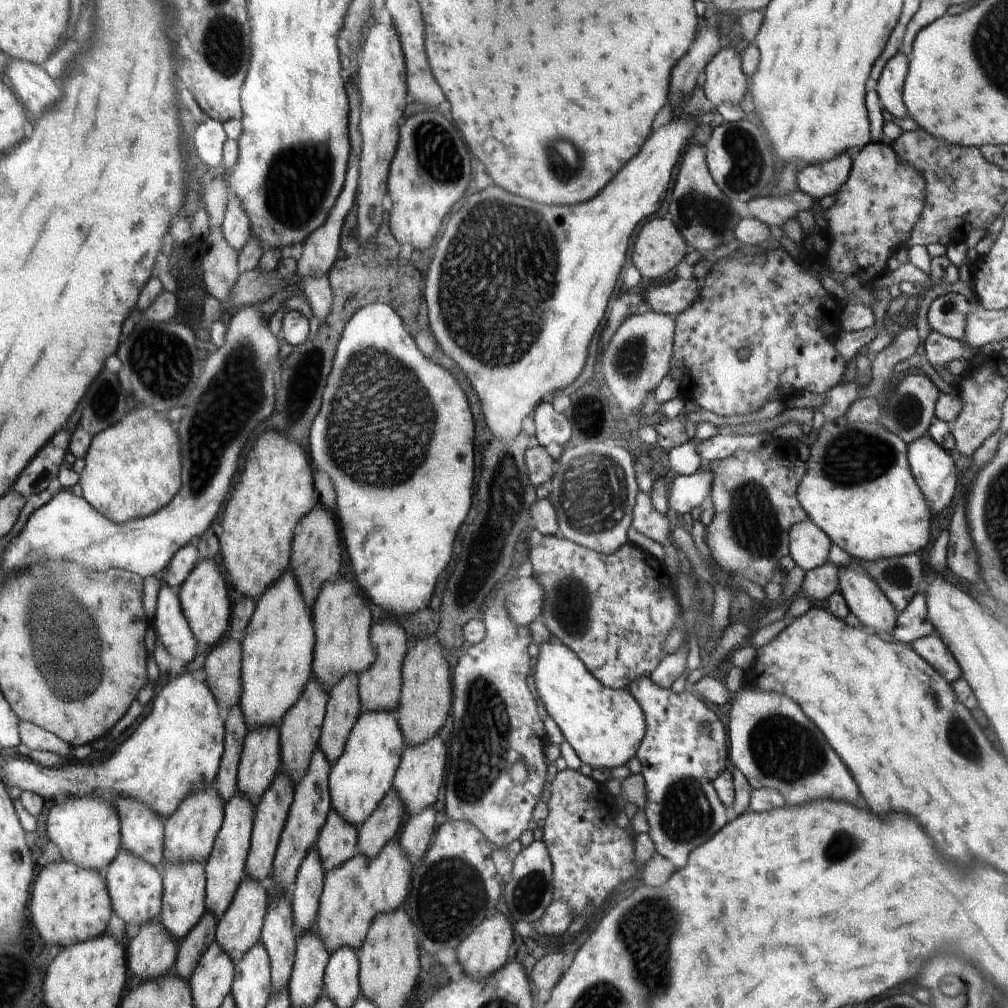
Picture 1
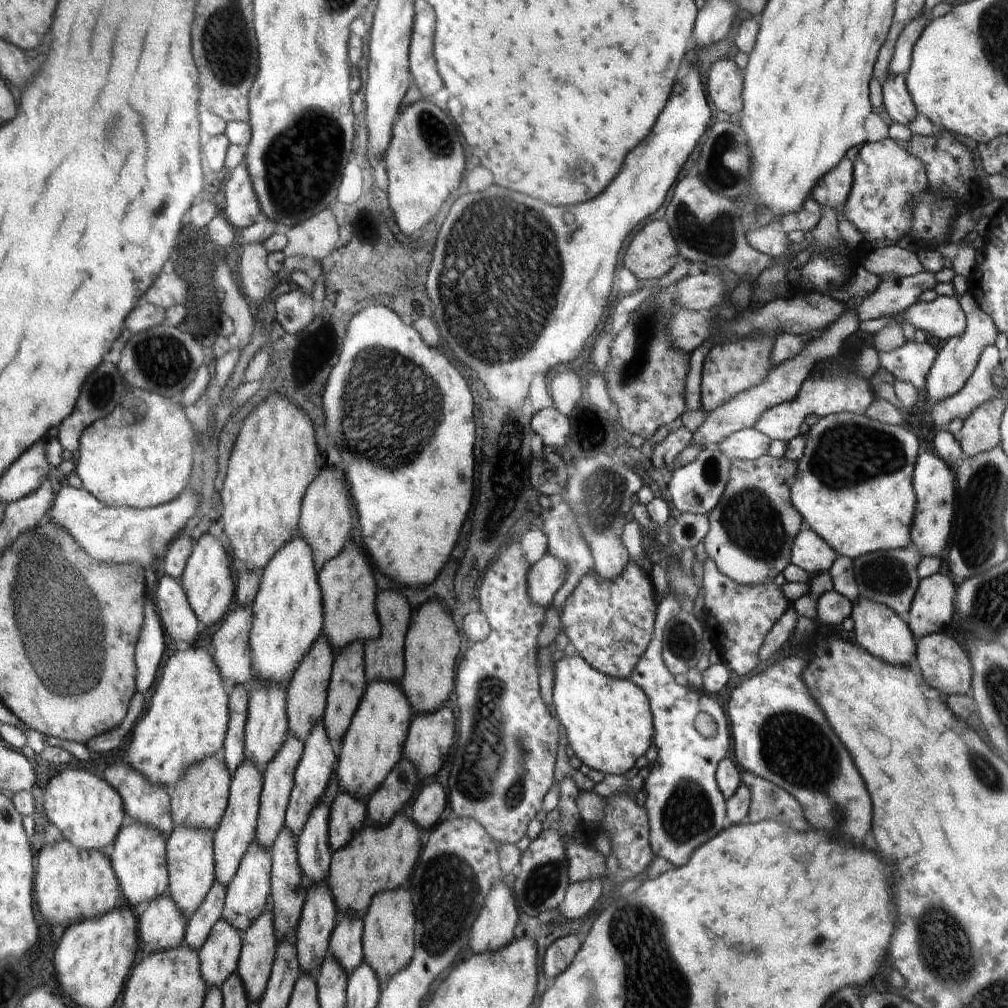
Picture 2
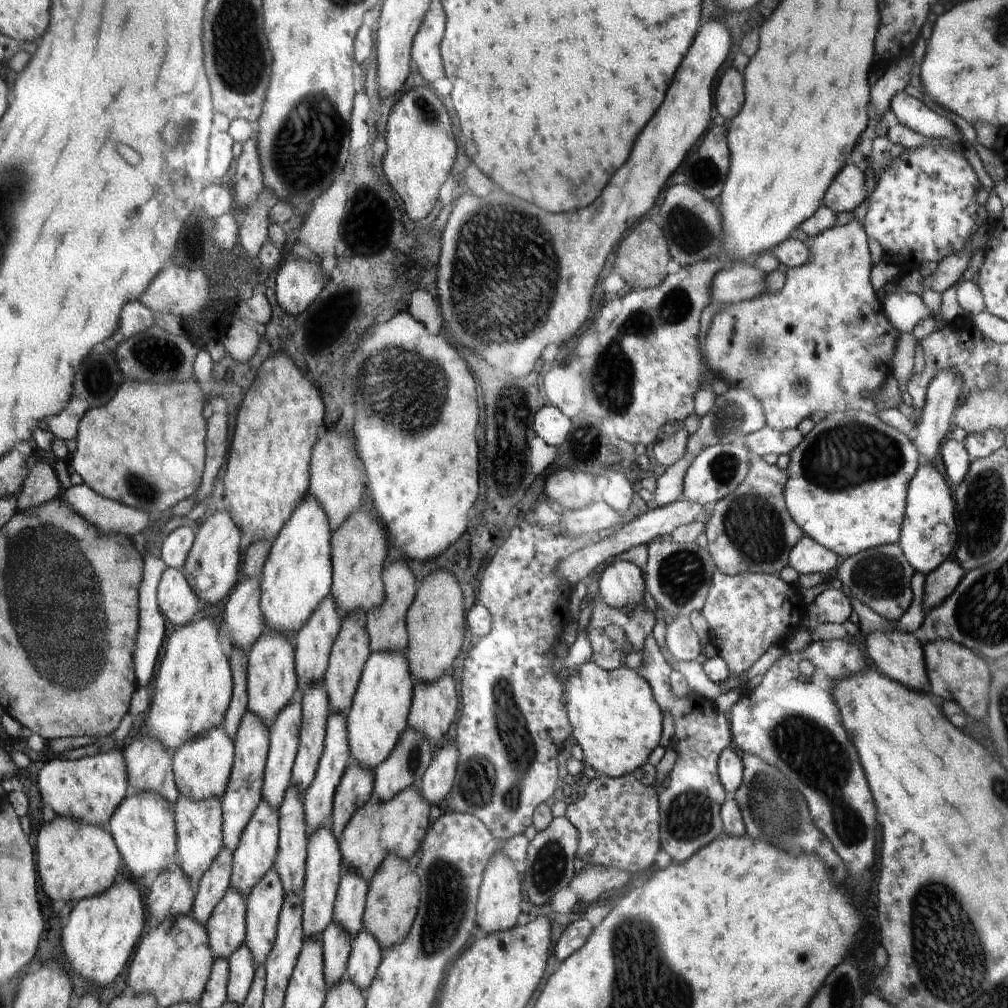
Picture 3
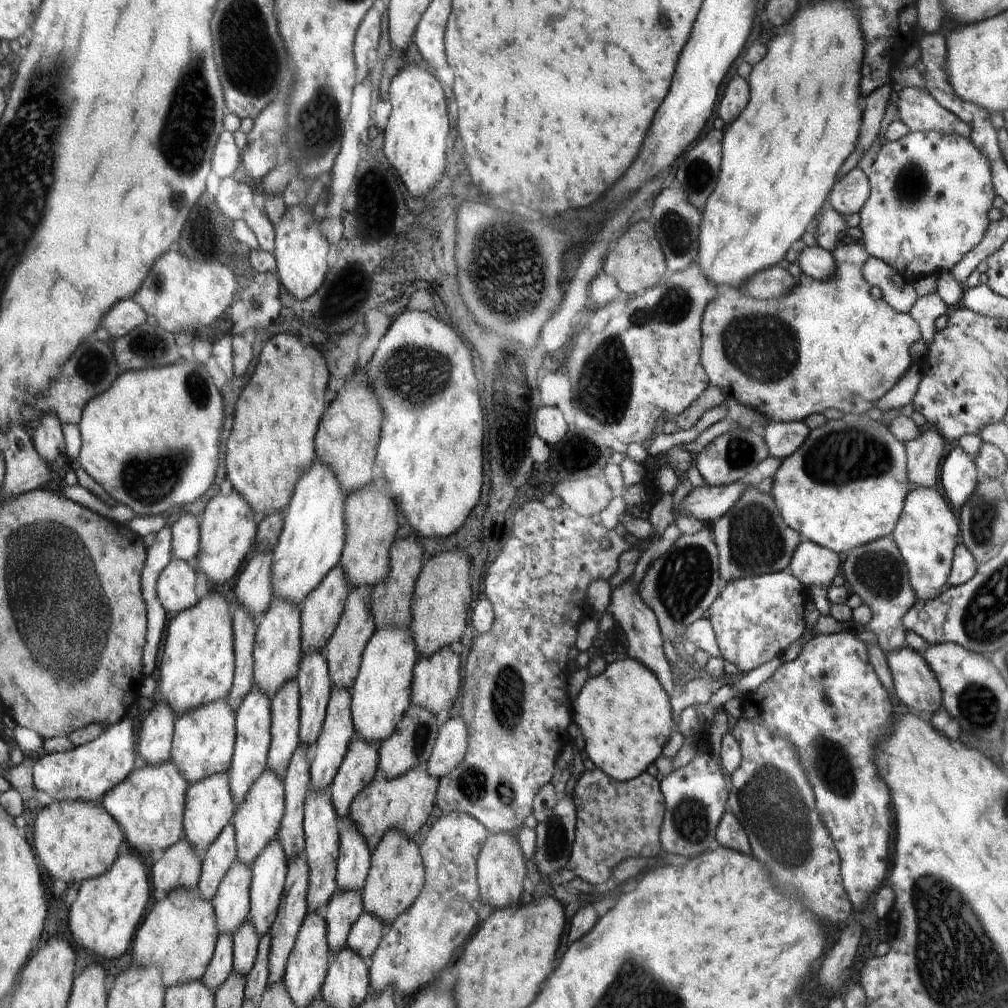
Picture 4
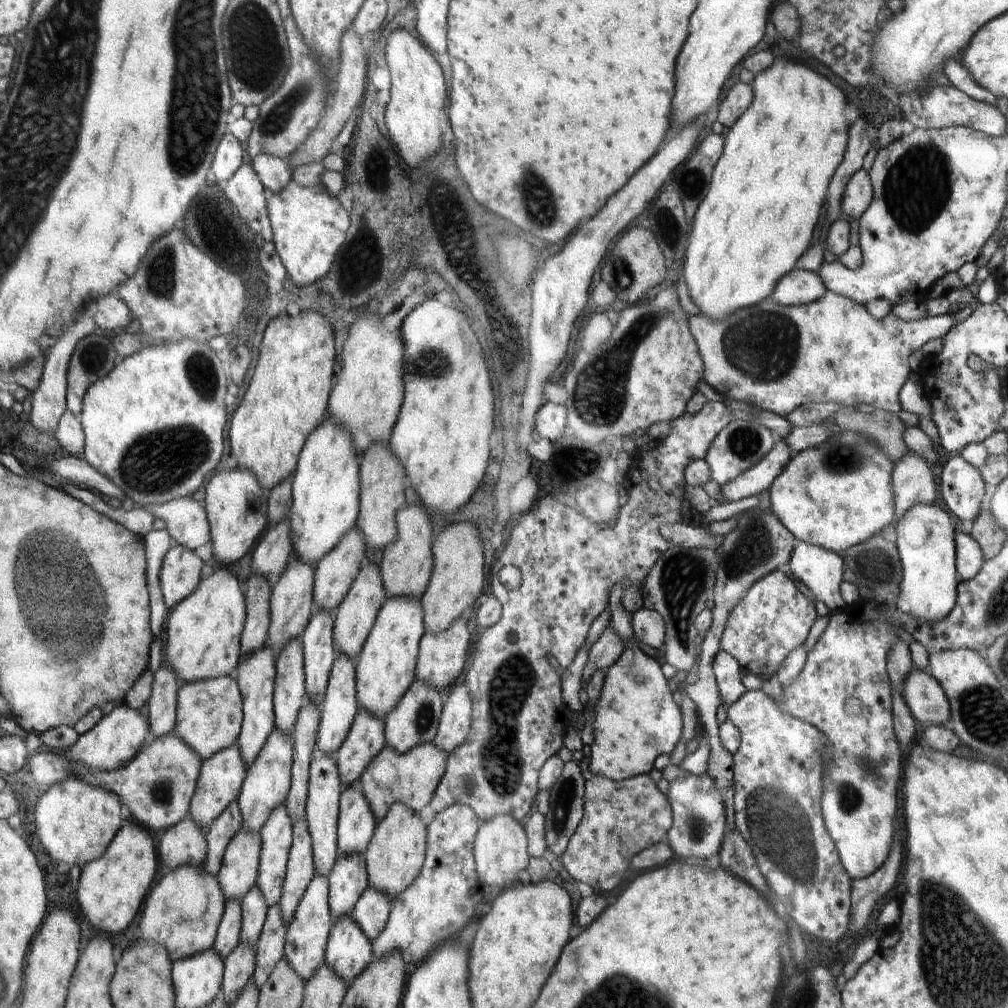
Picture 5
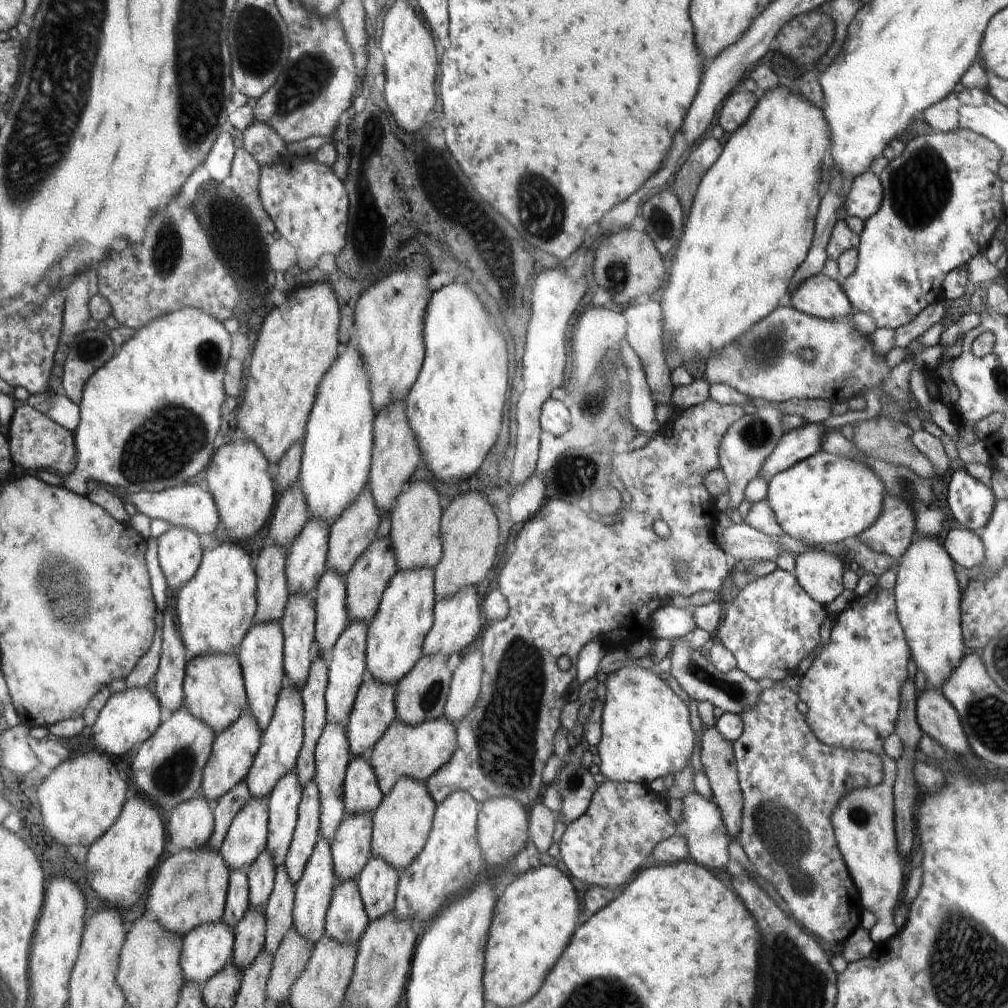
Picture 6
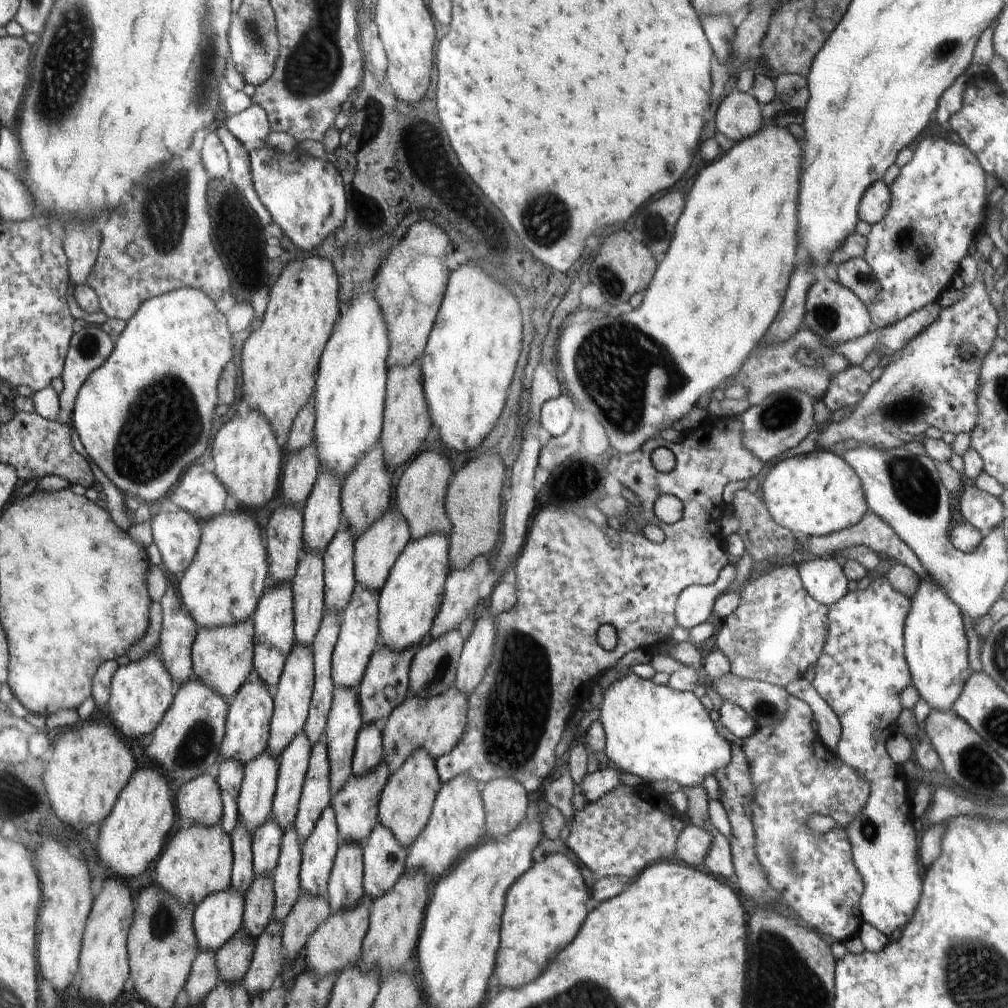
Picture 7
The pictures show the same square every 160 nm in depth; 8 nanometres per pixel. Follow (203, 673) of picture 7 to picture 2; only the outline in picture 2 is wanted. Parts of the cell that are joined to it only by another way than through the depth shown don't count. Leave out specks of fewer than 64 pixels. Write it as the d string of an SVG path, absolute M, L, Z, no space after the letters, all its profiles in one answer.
M221 754L208 757L198 765L192 765L174 789L168 791L171 798L173 826L205 831L218 829L230 802L231 775Z

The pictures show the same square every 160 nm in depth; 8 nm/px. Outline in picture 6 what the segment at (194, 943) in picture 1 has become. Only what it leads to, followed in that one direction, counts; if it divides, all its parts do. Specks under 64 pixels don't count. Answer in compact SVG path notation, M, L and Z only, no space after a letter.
M242 781L222 799L212 804L211 809L214 811L215 826L209 842L210 849L219 853L234 817L241 811L241 808L249 804L250 799L251 794L248 787L245 781Z

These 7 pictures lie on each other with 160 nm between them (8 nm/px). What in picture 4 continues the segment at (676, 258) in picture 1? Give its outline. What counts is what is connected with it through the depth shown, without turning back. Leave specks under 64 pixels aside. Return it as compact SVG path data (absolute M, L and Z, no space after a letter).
M634 224L618 238L616 246L610 250L604 262L606 274L613 276L622 290L623 297L635 297L644 290L656 286L666 276L667 262L656 231L650 224Z

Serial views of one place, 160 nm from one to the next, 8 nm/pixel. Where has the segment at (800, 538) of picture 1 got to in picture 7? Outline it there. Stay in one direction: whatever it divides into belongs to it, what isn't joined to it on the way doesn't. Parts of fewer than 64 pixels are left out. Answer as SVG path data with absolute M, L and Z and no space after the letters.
M816 555L816 558L794 566L798 569L802 586L816 602L829 607L846 596L849 578L842 562L834 556Z

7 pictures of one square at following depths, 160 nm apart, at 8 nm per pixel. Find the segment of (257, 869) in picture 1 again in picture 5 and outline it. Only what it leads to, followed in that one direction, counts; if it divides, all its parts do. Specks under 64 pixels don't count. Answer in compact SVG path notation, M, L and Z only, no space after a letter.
M301 640L292 641L275 660L275 728L291 736L306 698Z

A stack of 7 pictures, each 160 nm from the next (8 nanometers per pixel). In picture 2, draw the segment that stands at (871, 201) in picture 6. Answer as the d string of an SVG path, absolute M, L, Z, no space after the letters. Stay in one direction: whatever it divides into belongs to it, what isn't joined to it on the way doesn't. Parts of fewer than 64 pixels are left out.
M842 158L840 164L830 170L830 174L824 174L816 188L812 190L812 196L820 206L839 210L846 202L853 183L853 162L848 158Z

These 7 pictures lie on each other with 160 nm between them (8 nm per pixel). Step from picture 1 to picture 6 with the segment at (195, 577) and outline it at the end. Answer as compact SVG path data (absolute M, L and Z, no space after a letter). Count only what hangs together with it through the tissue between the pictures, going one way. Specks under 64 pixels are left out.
M245 439L237 444L230 443L215 454L206 471L204 486L215 499L219 516L223 519L221 531L232 541L248 540L256 534L272 516L274 508L274 482L268 476L267 458L252 443Z

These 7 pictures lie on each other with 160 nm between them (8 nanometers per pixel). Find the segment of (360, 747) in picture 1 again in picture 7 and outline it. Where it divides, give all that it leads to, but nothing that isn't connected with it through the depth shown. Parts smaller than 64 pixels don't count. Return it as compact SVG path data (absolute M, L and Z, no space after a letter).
M428 535L423 539L412 539L403 550L391 570L390 578L379 592L379 638L380 644L391 651L404 653L411 649L419 649L429 639L435 618L443 604L444 585L450 573L449 568L449 536Z

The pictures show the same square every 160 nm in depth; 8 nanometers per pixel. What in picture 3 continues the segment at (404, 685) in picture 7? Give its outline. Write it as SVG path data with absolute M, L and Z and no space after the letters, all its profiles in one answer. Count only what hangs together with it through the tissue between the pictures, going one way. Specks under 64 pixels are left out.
M350 759L346 774L334 798L330 830L336 838L340 839L343 836L354 814L371 800L374 788L372 771L361 767L354 759Z

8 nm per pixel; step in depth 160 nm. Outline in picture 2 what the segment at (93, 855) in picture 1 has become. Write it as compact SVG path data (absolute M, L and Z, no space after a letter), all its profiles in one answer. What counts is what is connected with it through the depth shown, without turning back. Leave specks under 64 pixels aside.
M74 767L57 772L47 784L44 809L49 822L60 829L66 840L72 840L74 846L108 851L119 837L124 822L123 799L110 783L91 773Z

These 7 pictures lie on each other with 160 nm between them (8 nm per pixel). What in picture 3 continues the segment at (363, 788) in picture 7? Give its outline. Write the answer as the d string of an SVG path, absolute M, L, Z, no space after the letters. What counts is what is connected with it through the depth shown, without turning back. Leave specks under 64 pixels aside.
M331 922L320 942L323 947L323 973L328 990L346 978L346 965L351 951L351 938L347 932Z

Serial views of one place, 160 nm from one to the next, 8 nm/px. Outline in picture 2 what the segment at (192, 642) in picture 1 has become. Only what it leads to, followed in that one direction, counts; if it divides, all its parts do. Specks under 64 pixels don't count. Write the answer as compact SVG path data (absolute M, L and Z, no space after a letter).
M164 575L155 590L154 605L163 629L172 640L194 642L198 638L198 620L186 593L175 578Z

